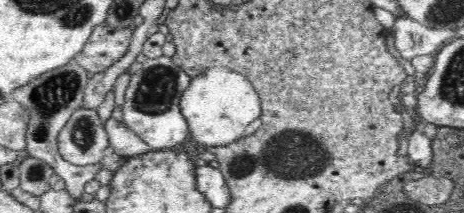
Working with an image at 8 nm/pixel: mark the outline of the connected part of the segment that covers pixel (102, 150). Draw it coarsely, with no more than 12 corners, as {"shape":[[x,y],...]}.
{"shape":[[78,108],[57,136],[78,168],[109,152],[97,111]]}

